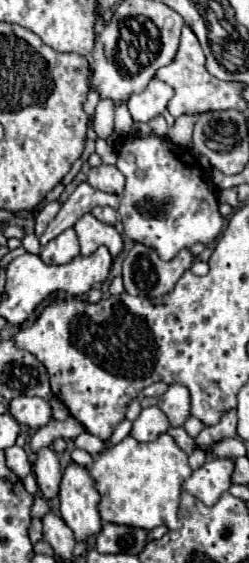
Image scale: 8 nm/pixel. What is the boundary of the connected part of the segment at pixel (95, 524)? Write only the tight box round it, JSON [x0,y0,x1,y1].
[59,462,101,540]

